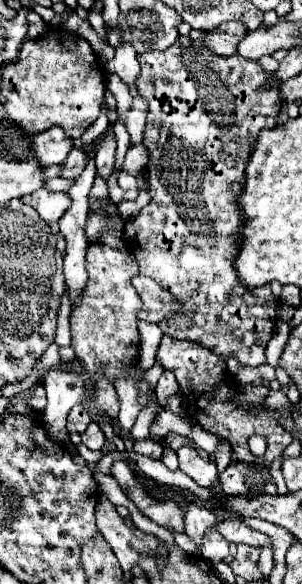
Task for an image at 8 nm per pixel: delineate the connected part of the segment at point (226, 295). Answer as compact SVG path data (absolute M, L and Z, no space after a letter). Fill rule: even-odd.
M182 35L176 45L166 51L148 51L138 55L142 67L136 87L140 97L148 103L148 117L144 129L144 147L148 149L148 193L150 203L124 227L124 239L130 253L140 265L140 273L152 277L166 291L170 291L184 307L184 315L160 323L160 329L176 339L190 339L218 357L238 359L248 367L266 363L266 343L276 325L278 299L270 285L260 289L244 289L240 277L232 269L232 261L240 251L240 229L244 215L240 213L240 193L244 191L246 165L252 147L256 147L258 133L278 125L278 113L284 105L280 87L270 85L274 73L264 71L258 61L244 61L240 55L216 57L208 53L200 41Z

